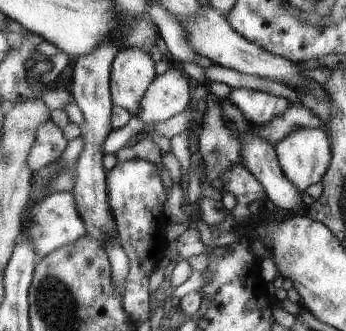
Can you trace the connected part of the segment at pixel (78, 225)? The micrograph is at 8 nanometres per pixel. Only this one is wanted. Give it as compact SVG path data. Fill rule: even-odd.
M70 192L51 193L38 201L35 201L28 210L28 234L33 243L35 262L41 260L52 250L61 245L72 243L77 238L86 234L85 224L73 206L74 197Z

